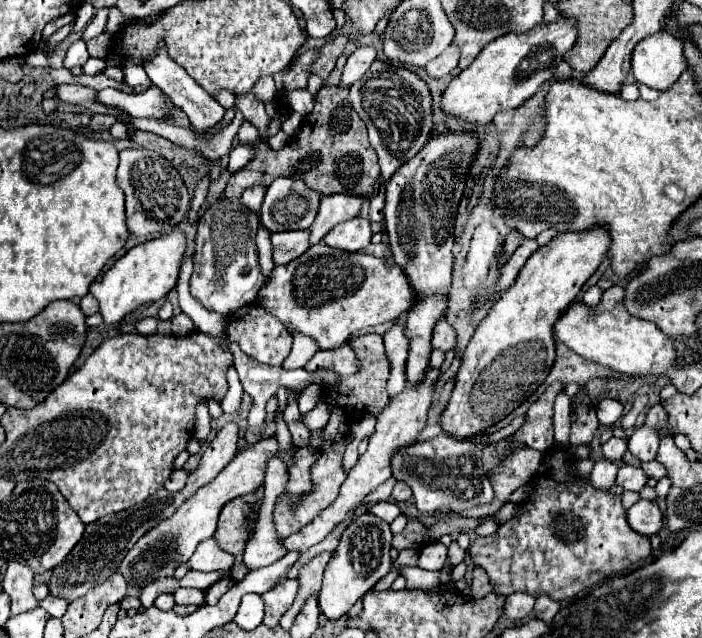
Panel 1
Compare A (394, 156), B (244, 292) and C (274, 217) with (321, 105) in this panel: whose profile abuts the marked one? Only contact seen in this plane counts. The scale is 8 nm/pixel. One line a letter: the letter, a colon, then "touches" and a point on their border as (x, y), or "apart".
A: touches (364, 130)
B: touches (230, 198)
C: touches (296, 179)

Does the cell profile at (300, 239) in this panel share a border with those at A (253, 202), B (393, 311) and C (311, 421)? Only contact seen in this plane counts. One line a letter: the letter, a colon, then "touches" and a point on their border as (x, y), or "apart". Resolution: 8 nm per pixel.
A: apart
B: touches (294, 259)
C: apart

